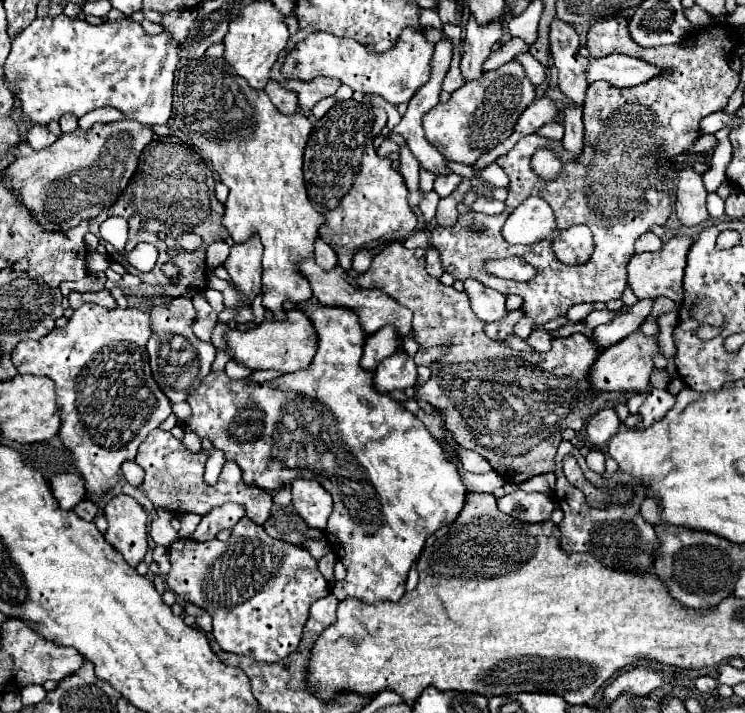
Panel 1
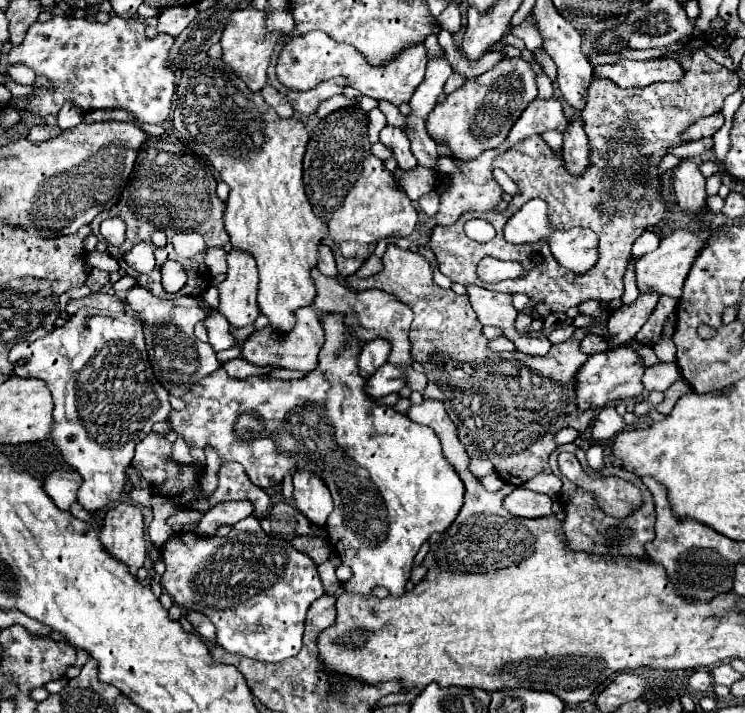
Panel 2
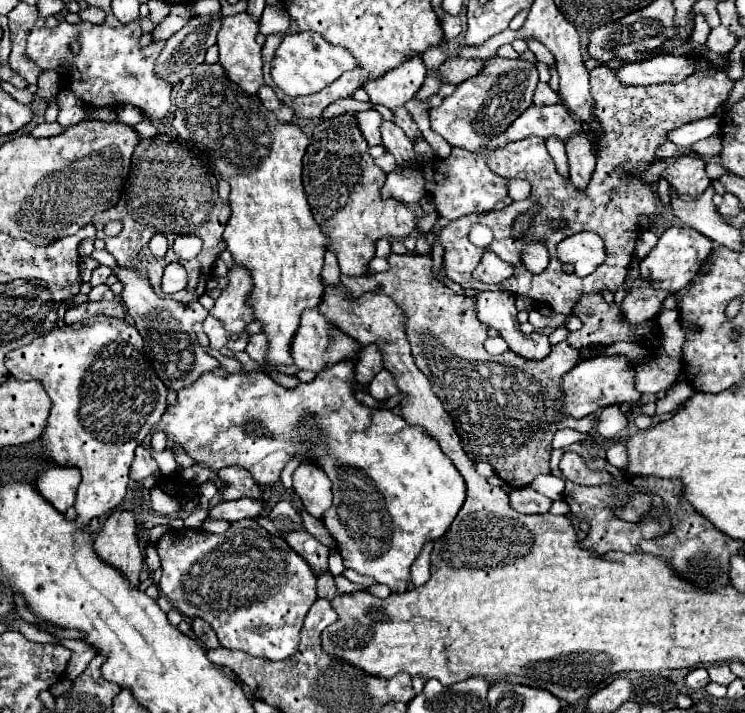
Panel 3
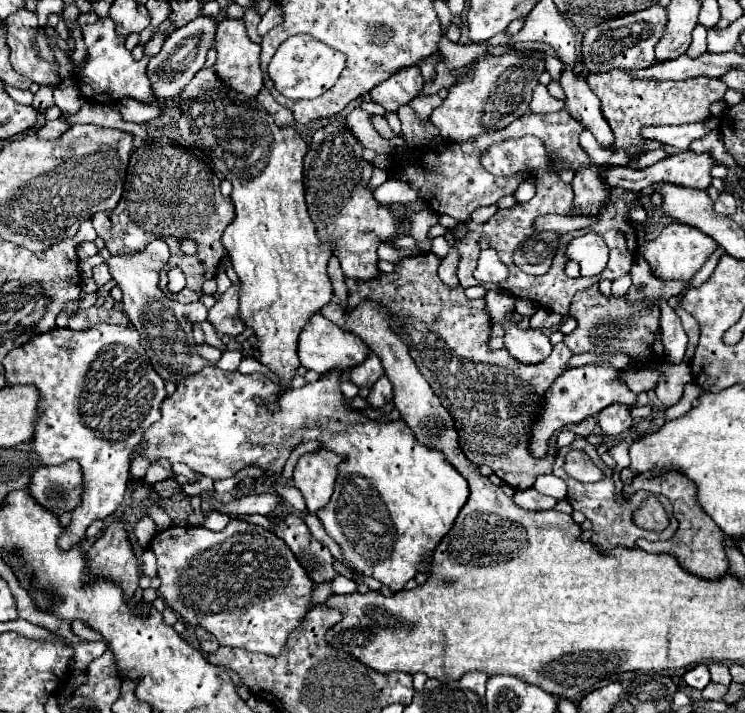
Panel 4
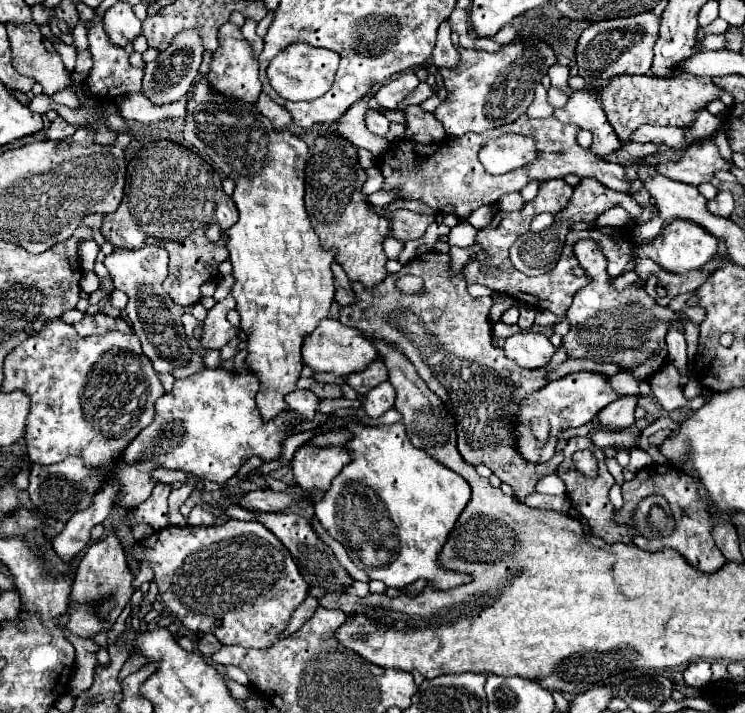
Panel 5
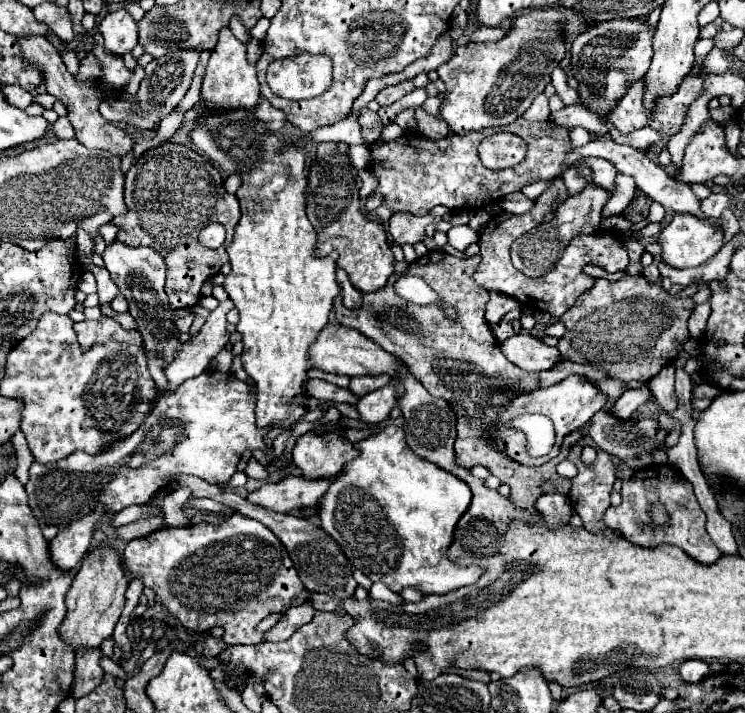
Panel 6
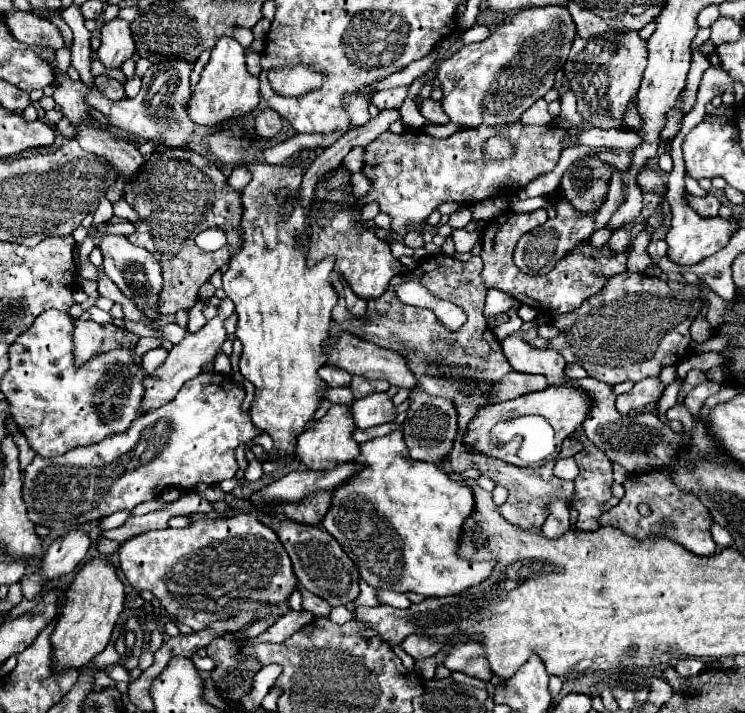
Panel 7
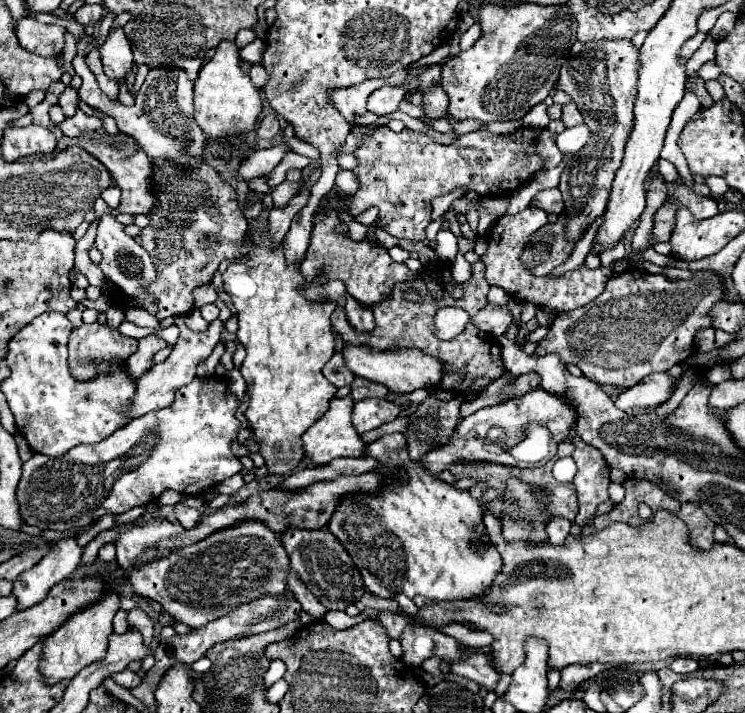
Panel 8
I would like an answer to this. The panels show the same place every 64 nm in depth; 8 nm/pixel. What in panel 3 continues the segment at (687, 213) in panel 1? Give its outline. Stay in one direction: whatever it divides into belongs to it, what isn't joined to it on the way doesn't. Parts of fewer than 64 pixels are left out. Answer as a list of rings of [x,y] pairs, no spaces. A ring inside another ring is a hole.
[[[686,154],[686,156],[678,156],[678,158],[658,160],[644,174],[644,178],[646,178],[646,182],[654,182],[660,176],[664,176],[680,196],[698,198],[710,184],[710,178],[706,176],[704,166],[706,166],[706,162],[702,158]]]

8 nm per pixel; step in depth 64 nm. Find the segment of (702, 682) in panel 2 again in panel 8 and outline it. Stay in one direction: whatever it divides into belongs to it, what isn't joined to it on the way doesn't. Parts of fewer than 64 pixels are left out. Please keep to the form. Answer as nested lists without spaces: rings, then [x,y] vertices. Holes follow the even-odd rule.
[[[676,658],[670,664],[670,670],[674,670],[676,674],[690,674],[696,672],[700,668],[700,662],[696,658]]]

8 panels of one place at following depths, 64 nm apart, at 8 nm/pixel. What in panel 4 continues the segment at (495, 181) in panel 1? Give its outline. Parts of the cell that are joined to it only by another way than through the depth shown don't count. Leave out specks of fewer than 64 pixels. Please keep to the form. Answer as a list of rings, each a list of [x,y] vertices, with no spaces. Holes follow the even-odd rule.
[[[528,178],[528,180],[522,180],[520,184],[522,186],[516,188],[514,196],[516,196],[518,202],[526,202],[526,200],[530,200],[534,196],[534,182],[530,182],[530,178]]]

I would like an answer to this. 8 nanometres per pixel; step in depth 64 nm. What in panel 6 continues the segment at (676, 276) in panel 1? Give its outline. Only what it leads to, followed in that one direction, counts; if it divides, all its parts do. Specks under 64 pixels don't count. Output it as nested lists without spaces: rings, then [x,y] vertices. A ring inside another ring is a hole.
[[[676,214],[658,236],[662,262],[672,268],[700,266],[712,258],[724,244],[724,234],[708,220]]]

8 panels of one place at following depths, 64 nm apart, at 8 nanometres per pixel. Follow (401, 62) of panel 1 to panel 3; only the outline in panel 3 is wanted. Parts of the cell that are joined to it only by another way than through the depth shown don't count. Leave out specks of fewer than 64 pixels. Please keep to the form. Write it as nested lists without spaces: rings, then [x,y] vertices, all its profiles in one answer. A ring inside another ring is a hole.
[[[300,32],[288,34],[278,46],[272,60],[272,78],[280,90],[296,98],[322,90],[342,72],[350,72],[354,68],[358,68],[358,62],[346,48],[326,42],[326,38],[322,38],[318,32]],[[414,54],[396,68],[388,70],[384,76],[368,78],[362,88],[368,92],[372,104],[382,104],[394,110],[414,98],[424,82],[424,74],[426,66],[422,56]]]

